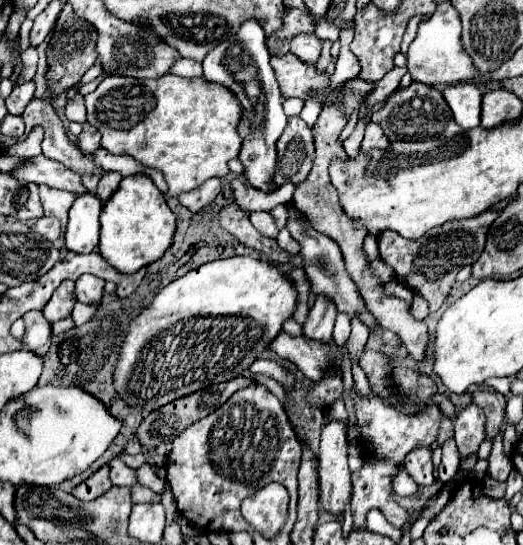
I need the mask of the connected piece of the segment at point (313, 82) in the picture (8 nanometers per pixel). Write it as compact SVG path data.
M290 52L284 56L272 56L270 66L274 68L276 80L286 98L298 96L306 100L314 94L320 94L330 80L324 72L316 72L314 66L304 64Z

